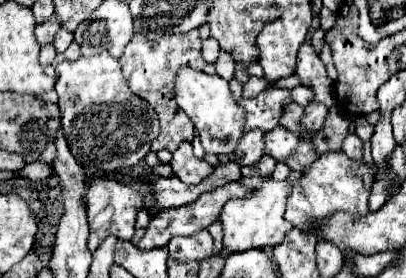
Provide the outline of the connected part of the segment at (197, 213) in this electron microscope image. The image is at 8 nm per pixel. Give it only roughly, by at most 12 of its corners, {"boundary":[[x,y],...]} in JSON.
{"boundary":[[240,183],[200,195],[190,205],[152,215],[138,249],[166,247],[218,219],[228,199],[252,191]]}

